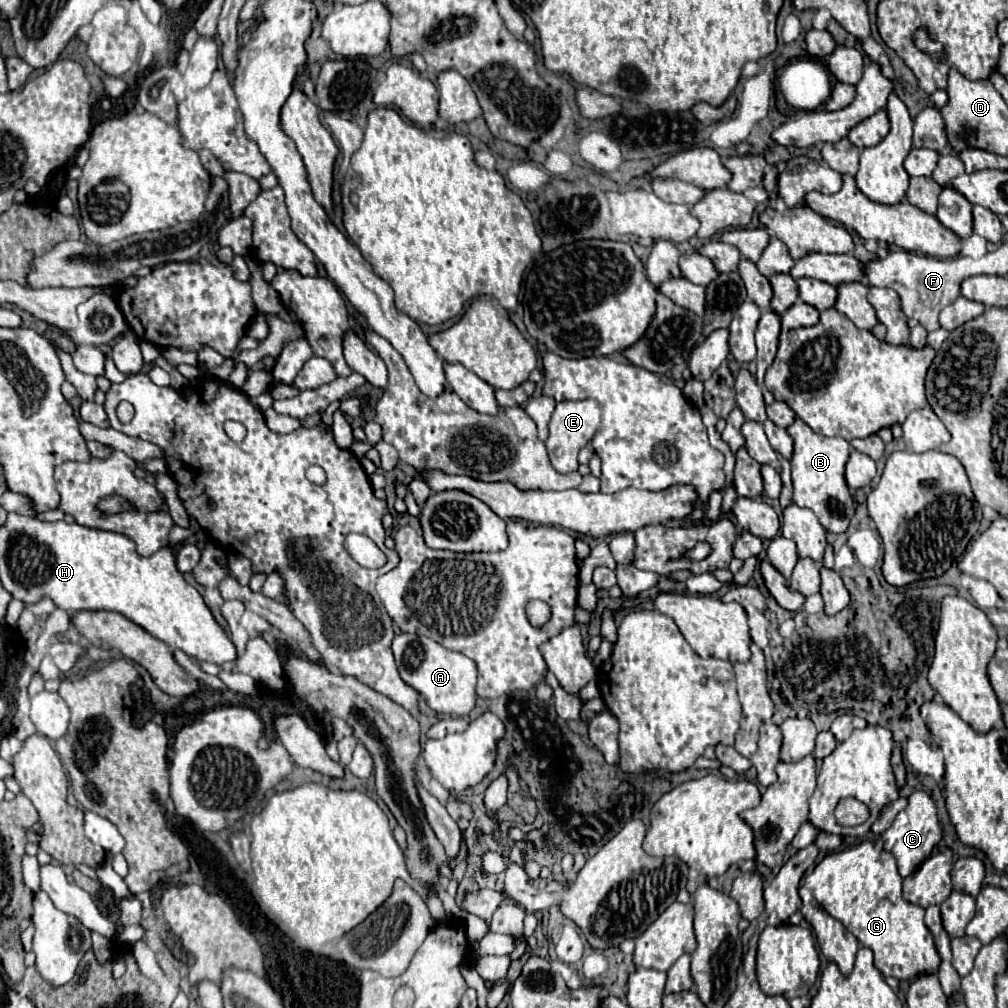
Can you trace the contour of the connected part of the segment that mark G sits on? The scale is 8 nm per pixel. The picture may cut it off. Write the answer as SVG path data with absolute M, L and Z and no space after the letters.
M863 841L851 849L845 849L841 853L827 855L821 863L815 865L811 873L805 875L805 887L813 893L817 903L837 921L841 921L847 931L851 931L863 947L869 947L873 951L875 967L885 977L895 977L899 981L909 981L917 977L919 973L935 973L939 967L939 955L935 951L933 935L923 923L925 909L907 903L901 897L901 875L897 873L895 857L887 851L877 851L875 843Z

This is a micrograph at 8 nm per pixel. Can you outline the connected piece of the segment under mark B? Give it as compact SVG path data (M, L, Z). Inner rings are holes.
M797 419L791 427L787 427L787 433L793 437L795 441L795 451L793 451L793 459L791 459L791 477L793 477L793 503L797 503L799 507L807 507L811 509L819 523L831 531L831 533L845 533L849 527L849 521L855 515L855 505L853 505L853 495L849 493L847 481L845 481L845 465L851 453L851 445L849 441L845 441L843 437L825 437L819 435L815 431L811 431L811 427L807 427L807 423L803 423L801 419Z

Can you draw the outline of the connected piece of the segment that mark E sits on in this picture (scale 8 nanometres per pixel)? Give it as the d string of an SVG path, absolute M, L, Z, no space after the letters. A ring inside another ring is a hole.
M585 399L585 401L563 401L557 403L551 423L549 423L549 437L545 441L545 447L549 451L549 459L551 465L555 467L555 471L559 473L571 473L577 471L579 463L577 463L577 453L593 439L597 427L601 421L601 407L597 401Z

